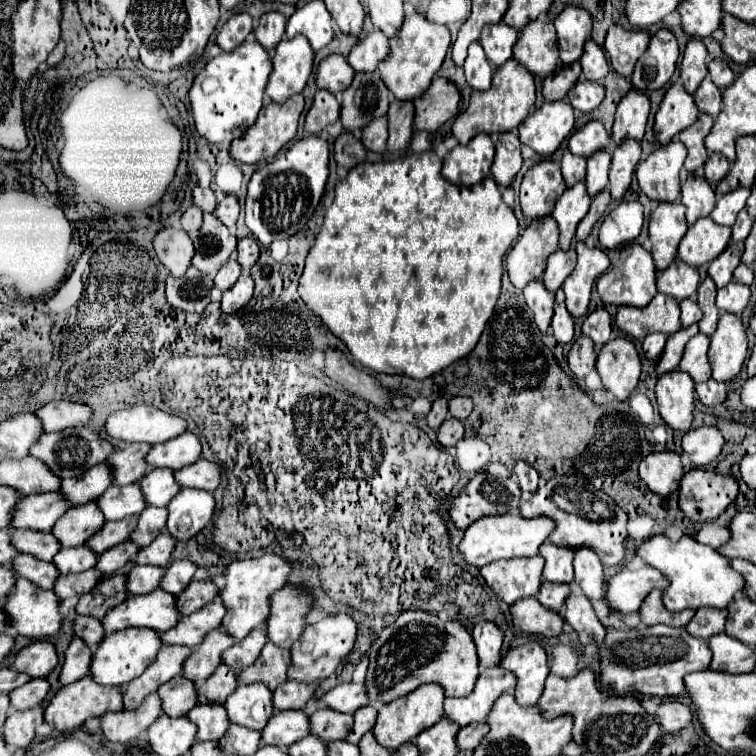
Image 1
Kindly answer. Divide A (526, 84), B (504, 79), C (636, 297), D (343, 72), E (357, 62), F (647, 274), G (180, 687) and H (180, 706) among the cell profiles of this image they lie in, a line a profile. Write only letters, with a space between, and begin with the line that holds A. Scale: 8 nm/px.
A B
C F
D
E
G H

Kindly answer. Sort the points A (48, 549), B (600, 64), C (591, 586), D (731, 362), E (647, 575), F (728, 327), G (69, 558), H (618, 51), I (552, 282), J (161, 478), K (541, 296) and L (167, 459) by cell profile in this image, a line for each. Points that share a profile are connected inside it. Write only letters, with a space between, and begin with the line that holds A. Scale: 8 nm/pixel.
A
B
C
D F
E
G
H
I
J
K
L

